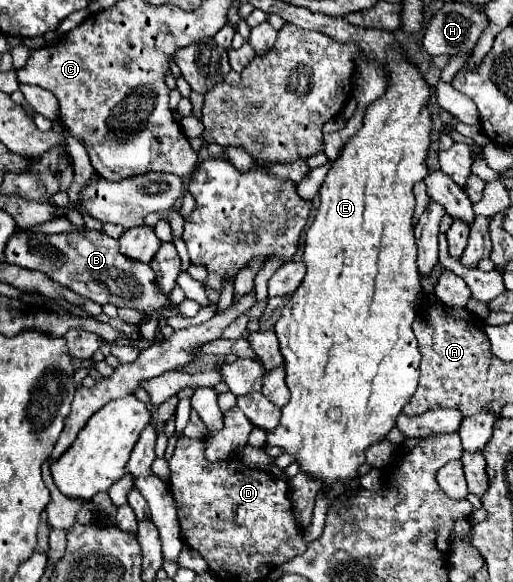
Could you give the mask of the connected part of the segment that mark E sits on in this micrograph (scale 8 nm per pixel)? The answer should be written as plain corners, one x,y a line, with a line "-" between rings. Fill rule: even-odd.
390,53
390,77
388,77
388,87
386,93
372,101
362,119
360,131
348,139
348,143
342,147
338,159
330,165
330,171
320,187
320,197
322,203
318,207
318,215
314,217
314,223
306,231
306,245
304,245
304,263
306,263
306,277
302,279
300,287
290,295
288,303
282,307
282,317
276,323
276,335
280,341
280,349
284,355
284,369
286,369
286,385
292,393
290,401
286,407
282,407
282,419
280,425
272,431
266,431
266,445
271,447
282,447
288,453
294,453
302,471
310,473
312,477
320,479
322,483
334,483
334,481
350,481
358,477
358,467
366,461
364,449
370,447
372,443
378,443
384,439
384,435
394,427
396,415
402,411
402,407
408,403
408,399
416,391
416,383
420,377
420,351
416,345
416,337
412,331
412,323
416,319
416,307
420,305
420,275
416,269
416,241
414,241
414,185
420,183
428,175
426,159
430,151
430,131
432,131
432,117
430,117
430,85
424,79
424,73
408,59
408,57
398,57
398,53

